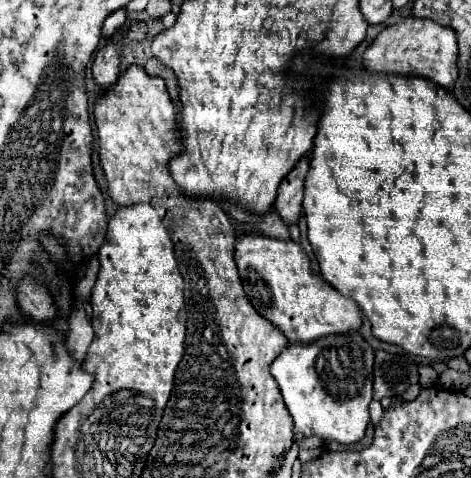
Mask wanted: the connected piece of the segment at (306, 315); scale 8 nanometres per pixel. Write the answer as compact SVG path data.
M263 234L239 236L235 244L235 262L253 308L277 326L289 342L311 344L323 336L361 328L363 318L357 304L343 298L321 276L313 274L309 258L299 244L291 240L271 240Z

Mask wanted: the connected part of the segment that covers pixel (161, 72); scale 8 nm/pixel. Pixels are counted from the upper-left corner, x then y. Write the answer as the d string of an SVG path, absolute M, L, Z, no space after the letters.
M157 58L147 60L145 70L147 70L151 76L161 76L161 78L165 80L165 84L167 84L167 90L169 90L171 98L177 102L177 84L175 84L175 74L173 74L167 66L163 66Z

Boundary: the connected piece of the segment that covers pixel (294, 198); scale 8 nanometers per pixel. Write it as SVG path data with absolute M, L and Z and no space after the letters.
M307 158L299 160L297 168L293 168L293 172L279 186L277 200L275 200L275 210L279 212L279 216L283 218L283 222L287 226L299 222L305 174L307 174Z

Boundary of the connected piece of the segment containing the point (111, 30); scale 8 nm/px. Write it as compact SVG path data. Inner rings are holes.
M117 10L111 12L103 24L103 36L113 36L117 30L121 30L121 26L125 24L125 10Z

